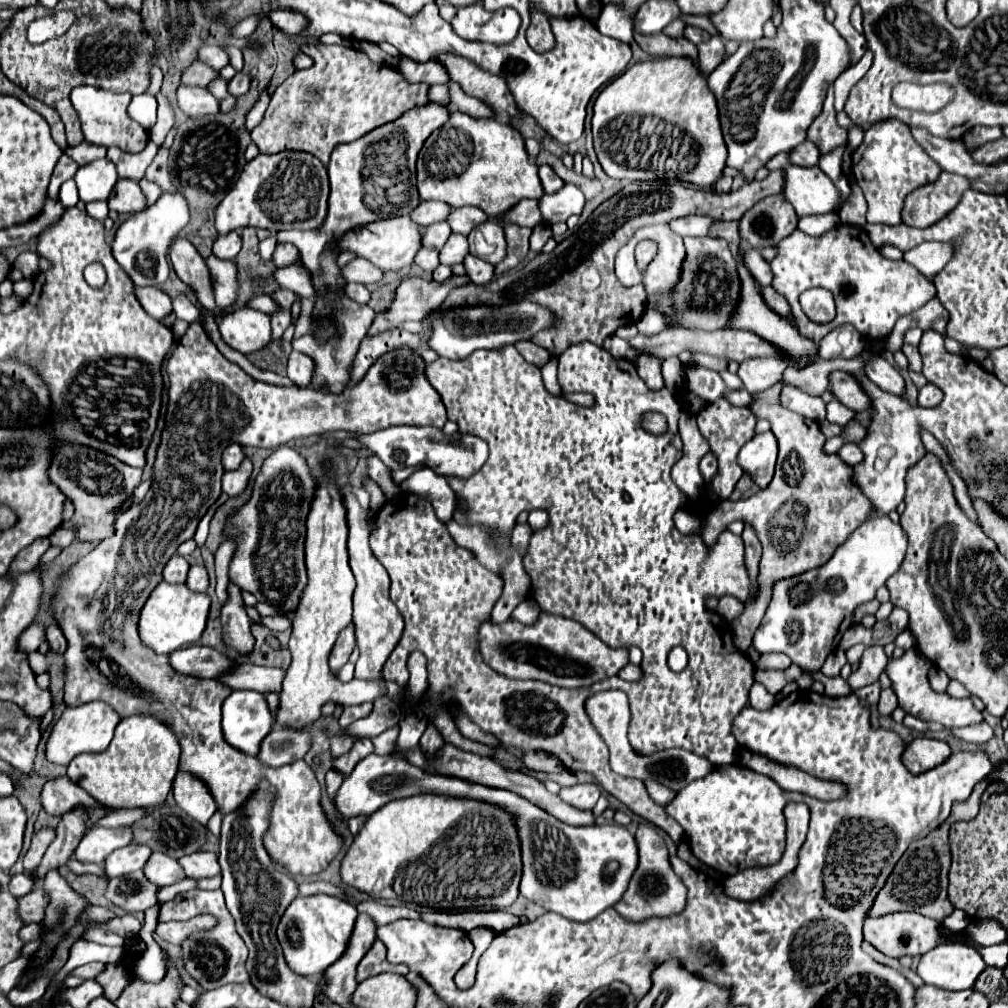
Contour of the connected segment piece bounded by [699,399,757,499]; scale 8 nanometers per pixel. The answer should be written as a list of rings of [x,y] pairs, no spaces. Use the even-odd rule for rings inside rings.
[[[727,399],[715,401],[715,403],[711,403],[707,409],[703,409],[699,413],[699,429],[701,429],[703,437],[707,437],[707,441],[711,445],[711,451],[719,459],[719,473],[713,479],[713,491],[723,499],[727,499],[733,493],[735,483],[743,475],[743,469],[737,465],[737,453],[755,435],[755,423],[757,423],[757,417],[755,417],[755,413],[751,409],[735,407]]]

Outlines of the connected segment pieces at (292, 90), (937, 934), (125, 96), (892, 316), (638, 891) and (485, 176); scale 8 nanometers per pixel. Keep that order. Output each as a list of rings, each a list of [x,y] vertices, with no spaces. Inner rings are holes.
[[[303,43],[299,47],[301,53],[313,59],[309,69],[301,69],[289,75],[271,95],[271,99],[285,99],[285,103],[271,101],[263,121],[251,131],[251,139],[259,145],[261,153],[279,153],[287,149],[307,151],[315,155],[323,165],[329,163],[329,155],[339,143],[351,143],[369,131],[399,119],[405,111],[431,103],[427,97],[429,83],[409,83],[399,69],[391,65],[373,63],[363,51],[345,47],[345,45],[323,45],[323,43]]]
[[[913,911],[905,913],[891,913],[883,917],[867,917],[865,921],[865,941],[869,941],[875,949],[889,957],[903,957],[903,955],[925,955],[929,949],[943,943],[941,925],[929,917],[917,915]]]
[[[81,85],[75,87],[71,91],[71,103],[79,113],[81,119],[81,129],[87,141],[95,143],[95,145],[103,145],[103,147],[111,147],[117,145],[123,151],[129,153],[139,153],[147,147],[149,141],[149,133],[147,129],[143,129],[137,121],[133,121],[127,113],[127,105],[131,101],[129,93],[113,93],[113,91],[105,91],[105,89],[97,89],[97,87],[89,87],[89,85]]]
[[[839,225],[821,237],[809,237],[803,231],[793,231],[785,237],[785,241],[781,241],[781,245],[777,245],[777,249],[777,257],[771,261],[775,275],[773,287],[789,301],[799,331],[817,343],[843,323],[855,325],[855,329],[869,339],[887,337],[901,315],[917,311],[935,297],[935,285],[925,275],[905,261],[885,259],[879,249],[871,245],[861,227]],[[811,287],[825,287],[833,293],[837,305],[837,317],[833,321],[819,325],[803,313],[799,295]]]
[[[647,821],[639,823],[635,839],[639,845],[639,867],[637,867],[637,873],[633,875],[633,881],[629,883],[629,889],[625,891],[625,897],[615,905],[617,913],[621,913],[623,917],[629,917],[631,921],[641,921],[645,917],[667,915],[667,913],[681,913],[681,909],[685,909],[687,889],[669,865],[665,839],[657,833],[657,827]]]
[[[451,111],[449,121],[441,129],[433,131],[433,137],[429,137],[429,141],[425,141],[417,161],[417,189],[421,201],[437,199],[449,203],[451,207],[473,205],[483,209],[491,219],[507,213],[521,199],[539,199],[543,195],[537,165],[533,165],[533,161],[529,159],[523,137],[517,133],[517,129],[511,125],[501,125],[493,119],[477,121],[461,111]]]

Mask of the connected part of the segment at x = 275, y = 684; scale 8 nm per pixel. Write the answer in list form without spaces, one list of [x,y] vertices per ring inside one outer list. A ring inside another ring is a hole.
[[[241,663],[233,673],[219,677],[231,689],[253,689],[259,693],[281,693],[281,683],[285,679],[285,669],[279,667],[259,667],[253,663]]]

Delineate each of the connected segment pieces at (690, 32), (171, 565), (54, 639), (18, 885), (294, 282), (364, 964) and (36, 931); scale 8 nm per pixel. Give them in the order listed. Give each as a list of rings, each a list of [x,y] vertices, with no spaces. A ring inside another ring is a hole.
[[[687,27],[685,29],[685,37],[691,41],[691,43],[695,43],[695,45],[699,45],[701,41],[709,41],[709,33],[707,31],[703,31],[703,29],[699,29],[699,27]]]
[[[173,555],[163,569],[163,577],[167,583],[185,583],[187,571],[189,571],[189,561],[181,555]]]
[[[53,621],[47,629],[47,641],[51,645],[51,651],[57,651],[57,653],[65,653],[67,649],[67,639],[63,637],[63,631],[59,629],[59,625]]]
[[[25,873],[15,875],[15,877],[11,877],[9,889],[11,889],[11,893],[13,893],[15,897],[23,897],[23,895],[31,893],[31,889],[33,889],[33,879],[31,879],[29,875],[25,875]]]
[[[301,261],[297,265],[289,265],[289,267],[277,269],[275,271],[275,279],[279,281],[281,287],[291,289],[293,293],[299,293],[301,297],[309,297],[309,299],[315,297],[315,289],[311,287],[309,273],[307,273],[307,269],[303,267]]]
[[[375,941],[373,947],[367,951],[367,955],[361,959],[361,963],[357,965],[357,983],[365,981],[367,977],[373,977],[373,975],[379,975],[379,973],[385,973],[385,971],[393,971],[393,973],[401,973],[401,975],[407,975],[409,969],[407,965],[391,965],[387,959],[385,959],[385,945],[383,941]]]
[[[37,923],[25,925],[21,929],[21,939],[24,943],[28,943],[33,940],[38,940],[42,937],[42,926]]]

